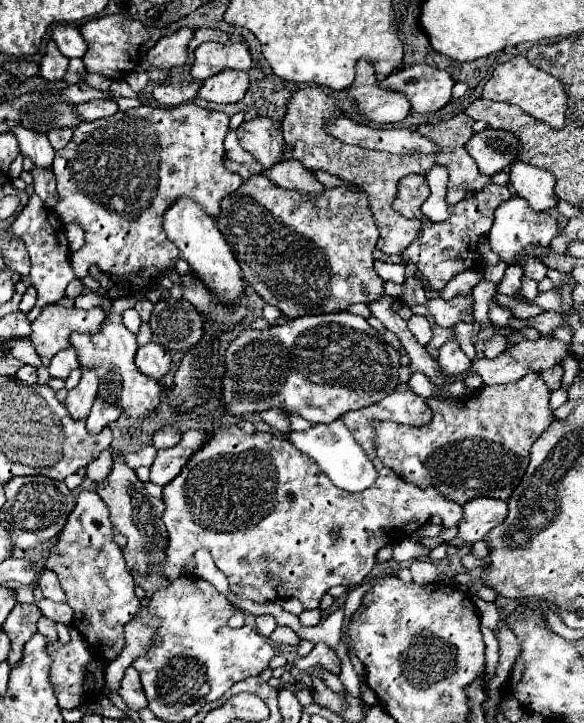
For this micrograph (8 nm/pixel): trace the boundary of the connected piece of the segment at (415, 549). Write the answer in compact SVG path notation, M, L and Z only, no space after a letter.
M404 538L400 542L394 544L394 560L396 562L408 562L410 558L422 558L422 556L428 556L430 550L418 546L418 542L410 540L410 538Z

